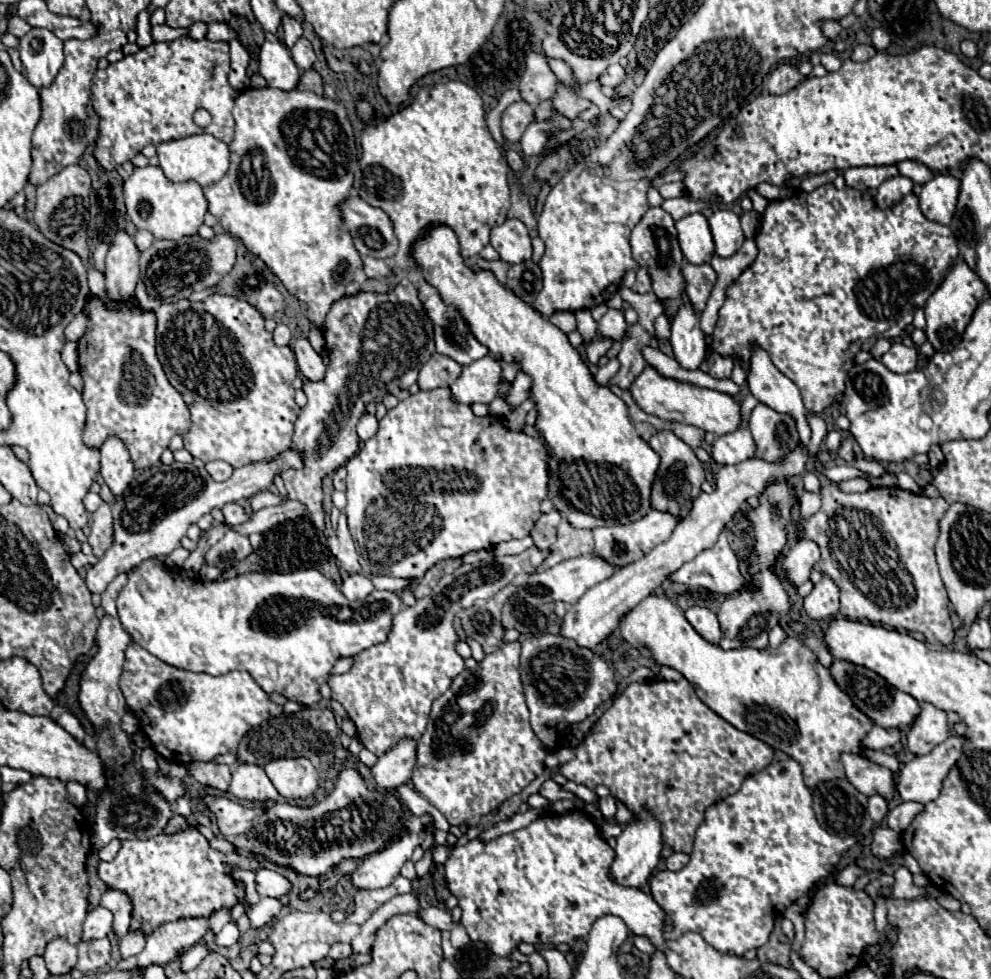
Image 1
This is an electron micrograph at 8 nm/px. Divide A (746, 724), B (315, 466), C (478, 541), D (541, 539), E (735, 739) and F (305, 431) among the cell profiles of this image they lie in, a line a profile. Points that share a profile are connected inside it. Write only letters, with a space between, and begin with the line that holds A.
A
B F
C
D
E

